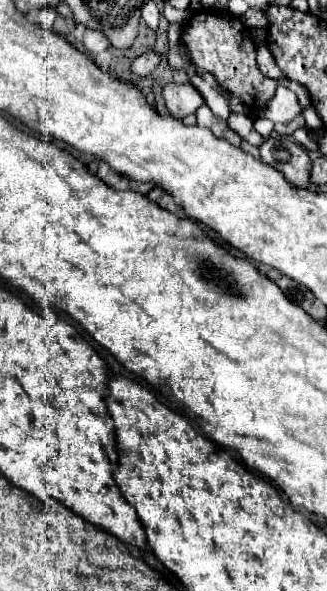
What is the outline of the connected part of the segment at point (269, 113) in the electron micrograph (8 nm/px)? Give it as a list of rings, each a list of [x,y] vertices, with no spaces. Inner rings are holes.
[[[285,85],[277,87],[275,97],[263,109],[263,117],[271,119],[273,123],[287,123],[287,121],[295,119],[299,113],[301,113],[299,99],[295,99],[295,93],[291,89],[287,89]]]

